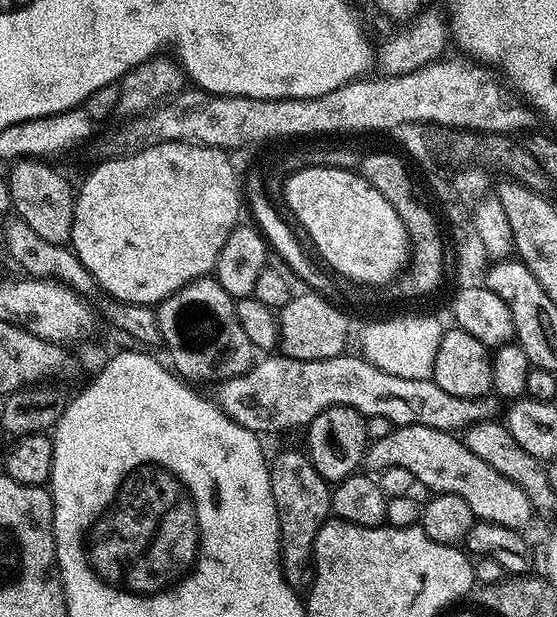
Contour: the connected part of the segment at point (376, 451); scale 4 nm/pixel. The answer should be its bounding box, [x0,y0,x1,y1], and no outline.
[363,425,534,531]

